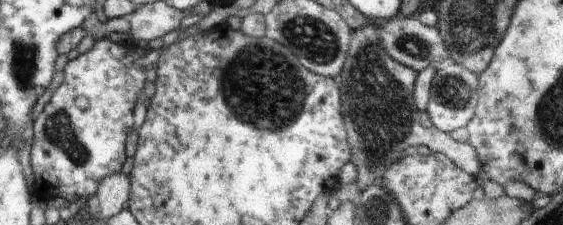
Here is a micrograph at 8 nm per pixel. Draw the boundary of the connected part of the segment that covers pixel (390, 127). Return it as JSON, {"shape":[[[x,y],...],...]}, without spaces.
{"shape":[[[373,19],[351,31],[347,57],[340,73],[345,127],[353,152],[351,162],[358,171],[357,189],[362,192],[381,180],[385,169],[393,161],[399,161],[403,151],[411,145],[425,145],[435,153],[449,156],[457,167],[469,172],[469,175],[478,175],[480,167],[475,149],[468,141],[458,142],[435,126],[425,127],[425,119],[421,119],[421,109],[416,102],[416,83],[421,71],[415,71],[385,53],[381,35],[377,33],[381,25],[385,22]]]}

